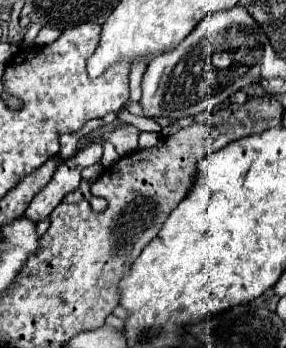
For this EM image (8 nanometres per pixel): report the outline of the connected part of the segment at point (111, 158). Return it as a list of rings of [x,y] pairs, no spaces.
[[[103,143],[103,149],[105,149],[105,153],[103,153],[103,167],[113,167],[117,161],[119,161],[119,155],[117,155],[117,151],[115,151],[115,147],[111,145],[111,143]]]

